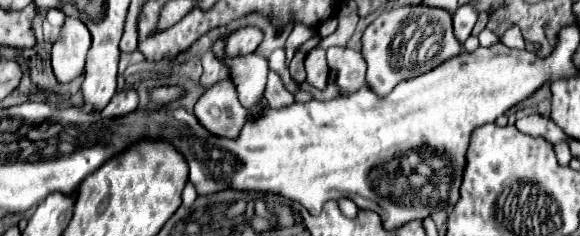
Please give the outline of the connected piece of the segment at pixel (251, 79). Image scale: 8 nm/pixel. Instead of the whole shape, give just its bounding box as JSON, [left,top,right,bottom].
[212,41,270,109]

